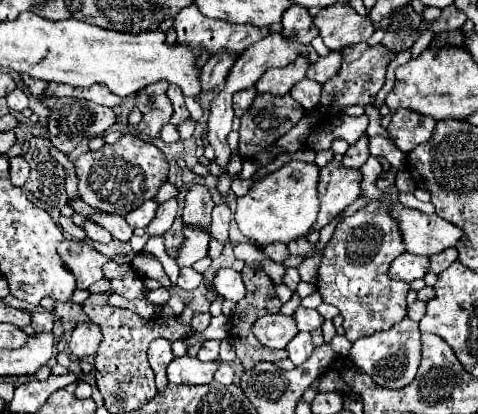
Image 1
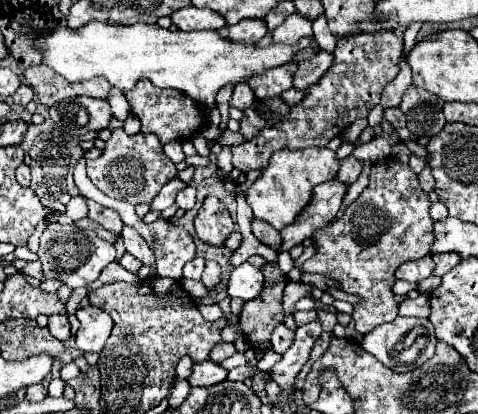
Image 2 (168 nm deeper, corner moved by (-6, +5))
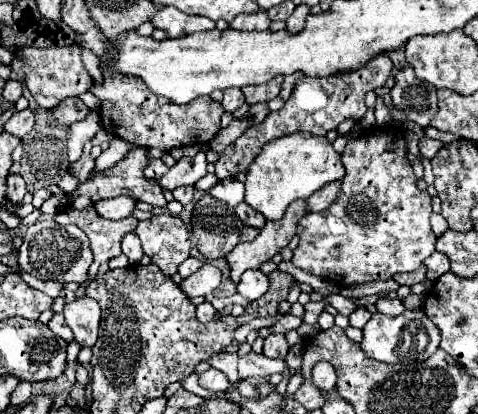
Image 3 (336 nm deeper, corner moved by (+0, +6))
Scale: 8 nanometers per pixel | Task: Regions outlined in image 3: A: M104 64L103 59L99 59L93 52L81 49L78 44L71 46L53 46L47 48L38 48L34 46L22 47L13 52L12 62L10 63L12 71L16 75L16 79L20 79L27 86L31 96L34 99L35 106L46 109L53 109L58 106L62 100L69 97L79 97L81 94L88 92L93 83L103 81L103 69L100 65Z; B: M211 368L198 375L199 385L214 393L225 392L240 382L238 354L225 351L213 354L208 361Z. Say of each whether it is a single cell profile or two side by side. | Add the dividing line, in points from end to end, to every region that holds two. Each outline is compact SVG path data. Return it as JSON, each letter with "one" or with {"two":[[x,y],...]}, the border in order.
{"A":{"two":[[82,49],[82,64],[94,82]]},"B":{"two":[[211,367],[218,369],[231,385]]}}

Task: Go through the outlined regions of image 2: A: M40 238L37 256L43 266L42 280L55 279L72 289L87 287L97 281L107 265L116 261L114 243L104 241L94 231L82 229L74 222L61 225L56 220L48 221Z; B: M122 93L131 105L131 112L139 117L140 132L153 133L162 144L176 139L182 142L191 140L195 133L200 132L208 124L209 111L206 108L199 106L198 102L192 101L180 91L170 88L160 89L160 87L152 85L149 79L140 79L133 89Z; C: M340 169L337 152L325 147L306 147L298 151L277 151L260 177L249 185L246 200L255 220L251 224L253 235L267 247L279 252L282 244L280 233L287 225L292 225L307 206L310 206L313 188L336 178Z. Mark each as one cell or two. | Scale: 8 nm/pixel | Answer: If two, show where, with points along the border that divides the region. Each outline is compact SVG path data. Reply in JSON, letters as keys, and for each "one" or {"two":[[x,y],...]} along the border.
{"A":"one","B":"one","C":{"two":[[255,219],[265,220],[279,231]]}}

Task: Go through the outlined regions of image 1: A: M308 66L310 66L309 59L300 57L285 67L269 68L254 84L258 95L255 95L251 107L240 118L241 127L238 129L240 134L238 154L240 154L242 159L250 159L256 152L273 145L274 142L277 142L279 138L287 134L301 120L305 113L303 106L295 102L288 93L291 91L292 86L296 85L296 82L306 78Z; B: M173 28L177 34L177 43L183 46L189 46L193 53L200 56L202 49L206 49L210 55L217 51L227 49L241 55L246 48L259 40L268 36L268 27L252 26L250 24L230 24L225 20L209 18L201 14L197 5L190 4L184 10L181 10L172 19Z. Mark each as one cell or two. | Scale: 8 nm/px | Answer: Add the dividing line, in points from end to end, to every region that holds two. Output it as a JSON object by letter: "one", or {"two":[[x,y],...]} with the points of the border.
{"A":{"two":[[287,93],[279,96],[274,96],[271,93],[258,94]]},"B":"one"}

